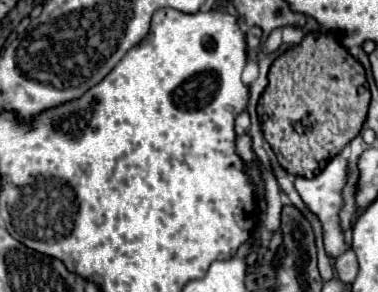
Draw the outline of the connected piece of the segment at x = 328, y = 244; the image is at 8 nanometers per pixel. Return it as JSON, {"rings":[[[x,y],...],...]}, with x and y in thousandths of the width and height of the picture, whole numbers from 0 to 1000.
{"rings":[[[892,531],[870,551],[870,565],[833,599],[828,613],[807,613],[807,606],[786,606],[780,613],[780,647],[796,668],[802,695],[812,702],[812,716],[844,750],[849,777],[854,777],[854,839],[870,880],[892,887],[902,866],[923,860],[929,846],[913,832],[907,812],[907,777],[897,757],[897,723],[907,716],[907,640],[918,627],[918,592],[923,592],[923,551],[907,531]]]}

